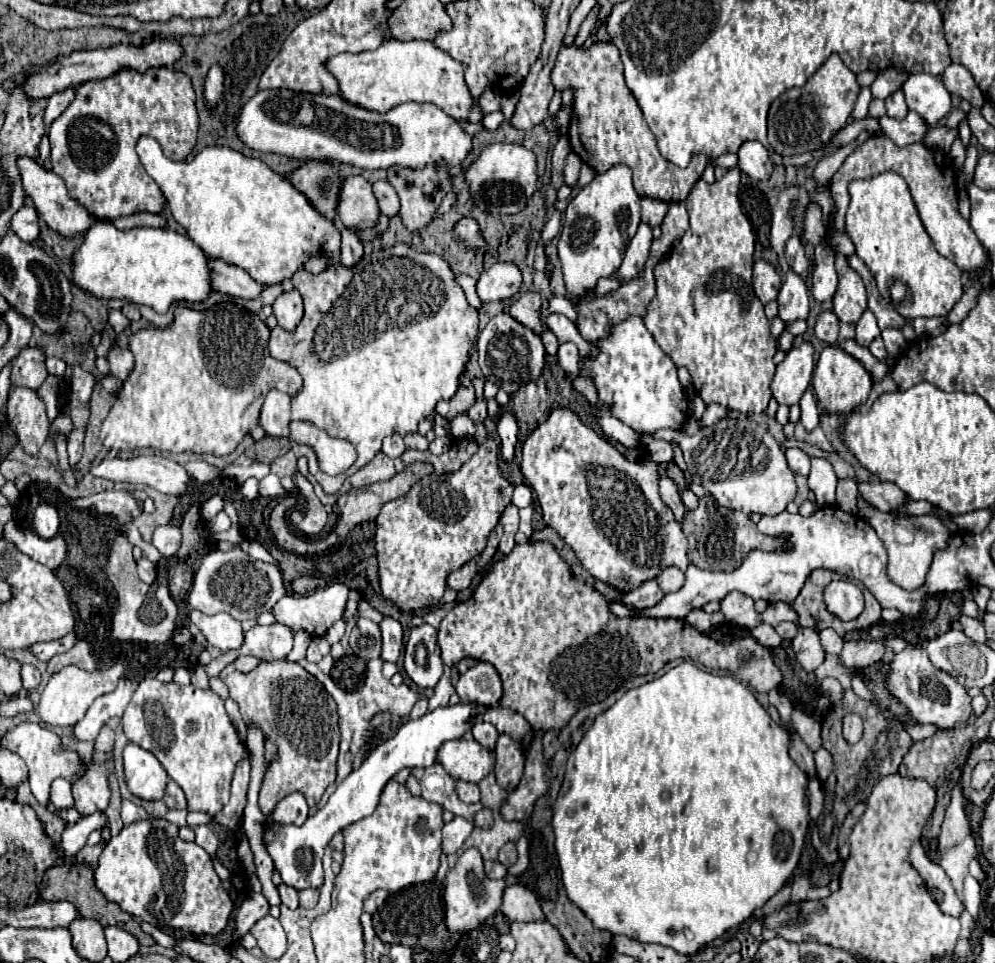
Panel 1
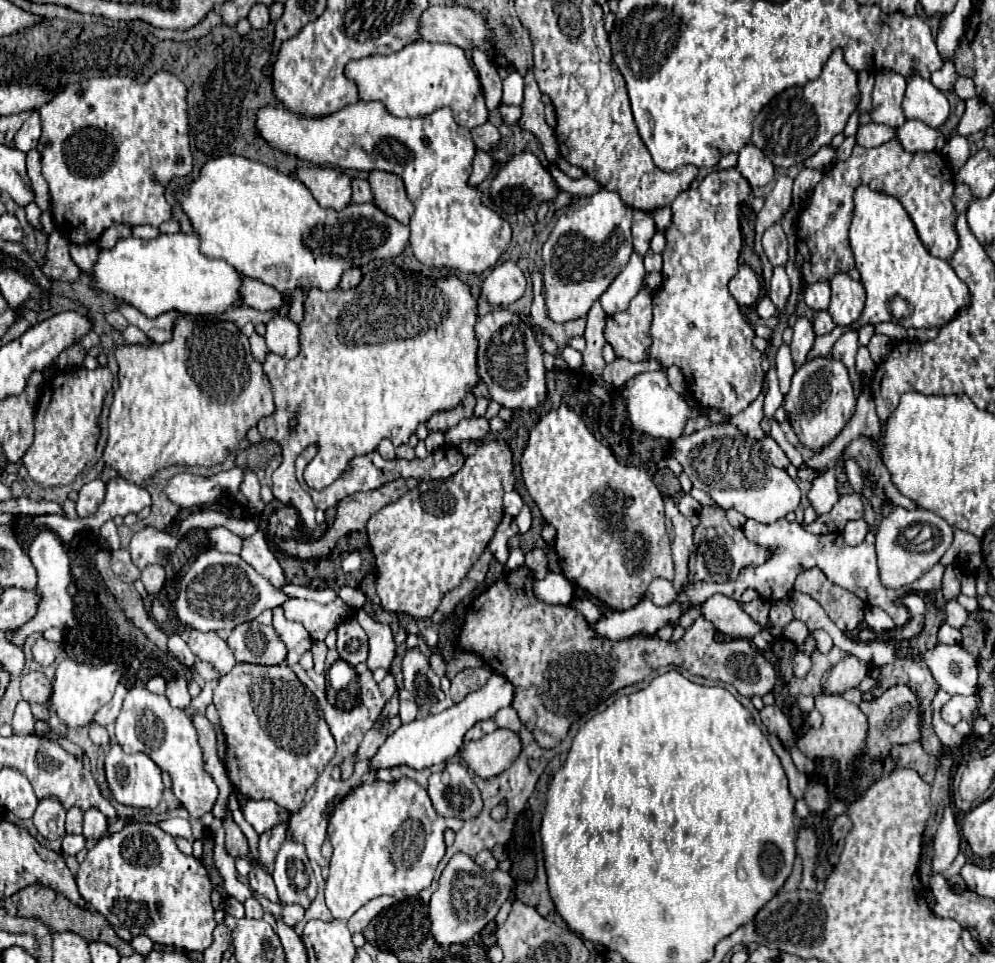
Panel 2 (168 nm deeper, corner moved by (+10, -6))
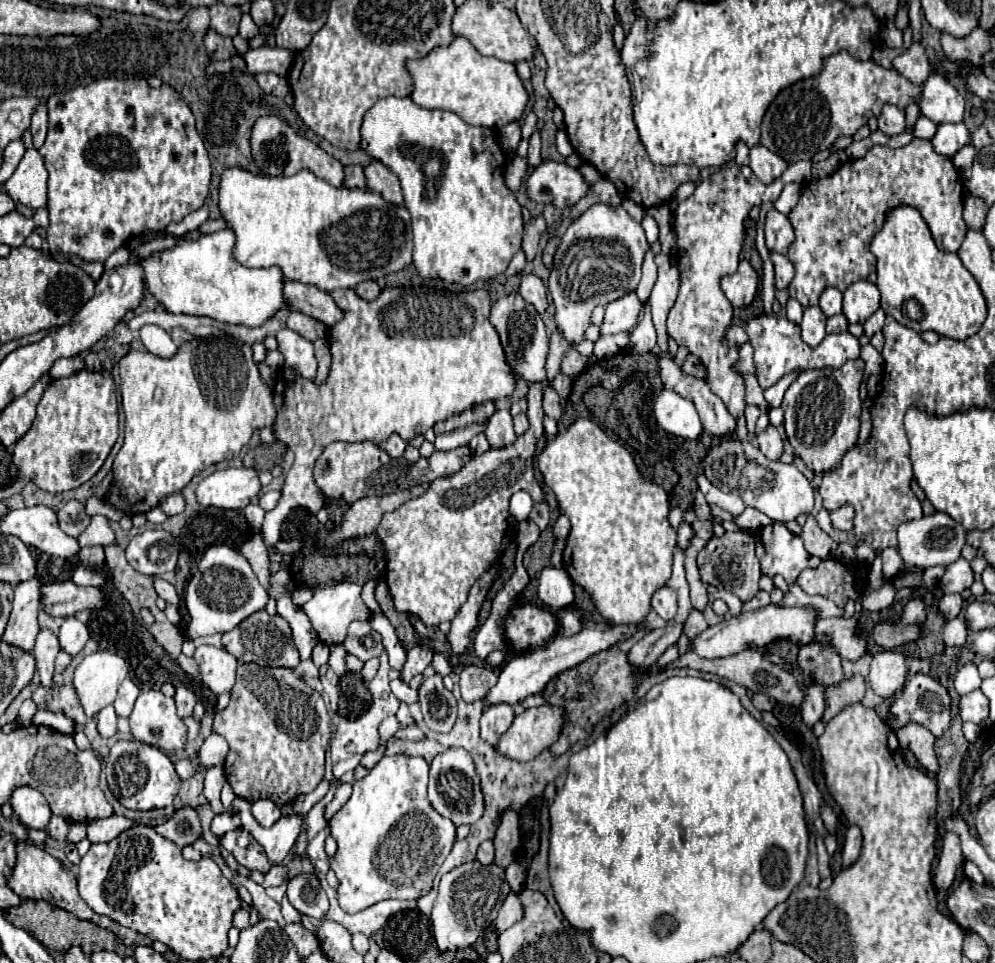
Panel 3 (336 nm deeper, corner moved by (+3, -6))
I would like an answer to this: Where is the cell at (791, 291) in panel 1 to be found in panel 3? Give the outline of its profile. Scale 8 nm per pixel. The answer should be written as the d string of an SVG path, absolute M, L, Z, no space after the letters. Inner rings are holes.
M770 251L770 259L774 263L774 269L776 269L776 287L778 289L786 289L794 277L794 267L792 263L786 259L786 255L782 253L776 253L776 251Z

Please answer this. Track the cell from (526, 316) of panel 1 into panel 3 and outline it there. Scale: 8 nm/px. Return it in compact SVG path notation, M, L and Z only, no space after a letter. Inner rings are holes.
M570 349L568 353L566 353L566 357L564 357L564 361L562 361L562 373L564 375L568 375L570 379L574 379L576 375L580 375L580 371L586 367L584 365L584 355L580 355L578 351L574 351L574 349Z

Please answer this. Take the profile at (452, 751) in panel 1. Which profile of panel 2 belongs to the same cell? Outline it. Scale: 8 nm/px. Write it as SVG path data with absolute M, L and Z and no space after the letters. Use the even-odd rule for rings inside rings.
M497 729L479 741L463 743L459 761L479 777L495 777L511 767L521 753L521 739L509 729Z

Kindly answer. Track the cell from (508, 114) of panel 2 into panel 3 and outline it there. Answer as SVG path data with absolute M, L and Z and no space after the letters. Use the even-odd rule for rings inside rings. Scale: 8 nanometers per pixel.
M537 130L529 139L529 149L526 159L531 167L536 167L543 161L541 157L541 137Z

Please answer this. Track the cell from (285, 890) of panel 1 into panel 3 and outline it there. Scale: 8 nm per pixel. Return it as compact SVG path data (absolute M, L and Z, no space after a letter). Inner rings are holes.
M252 841L248 845L248 849L244 849L242 857L236 857L236 861L248 869L256 869L260 873L268 873L270 871L270 861L264 853L264 849L260 849L260 845L256 845L256 841Z

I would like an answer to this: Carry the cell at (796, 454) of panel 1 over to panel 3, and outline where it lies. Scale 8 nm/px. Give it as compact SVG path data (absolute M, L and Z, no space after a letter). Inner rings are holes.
M768 425L762 433L756 435L756 443L768 459L778 459L782 455L782 439L780 439L776 427L772 427L772 425Z

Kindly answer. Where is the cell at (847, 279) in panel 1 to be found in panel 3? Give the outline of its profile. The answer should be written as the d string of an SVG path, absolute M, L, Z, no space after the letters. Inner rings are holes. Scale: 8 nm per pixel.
M856 281L844 291L844 315L850 323L864 323L880 307L880 291L870 281Z

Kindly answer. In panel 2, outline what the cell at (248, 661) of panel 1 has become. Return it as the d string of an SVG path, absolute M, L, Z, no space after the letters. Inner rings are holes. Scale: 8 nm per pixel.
M197 661L197 663L195 663L195 669L197 669L197 673L199 673L199 675L201 675L205 681L219 679L219 673L217 673L217 669L213 669L213 665L209 665L209 663Z

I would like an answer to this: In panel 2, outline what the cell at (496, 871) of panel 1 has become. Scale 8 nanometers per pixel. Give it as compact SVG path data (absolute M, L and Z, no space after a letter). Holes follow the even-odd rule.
M481 851L477 857L475 857L475 863L481 867L481 869L485 869L485 871L495 871L497 869L497 861L493 859L493 855L491 855L491 851Z

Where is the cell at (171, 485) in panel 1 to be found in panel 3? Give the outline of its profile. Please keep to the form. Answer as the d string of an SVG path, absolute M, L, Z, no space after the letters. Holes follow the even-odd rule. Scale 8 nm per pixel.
M230 467L208 475L198 485L198 503L202 507L220 509L244 509L252 497L260 493L260 481L256 469Z

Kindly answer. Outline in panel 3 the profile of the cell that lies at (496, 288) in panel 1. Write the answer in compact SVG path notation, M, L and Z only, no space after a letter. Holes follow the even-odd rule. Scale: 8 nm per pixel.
M522 275L522 283L518 293L536 307L538 313L544 313L548 307L548 299L546 299L546 287L542 283L540 277L536 275Z

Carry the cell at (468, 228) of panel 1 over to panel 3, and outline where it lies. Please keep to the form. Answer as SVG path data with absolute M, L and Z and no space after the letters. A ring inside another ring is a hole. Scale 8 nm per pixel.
M386 97L366 111L362 123L362 149L388 165L400 179L404 205L410 211L414 225L414 267L422 277L472 285L478 279L502 275L510 259L520 251L524 231L522 209L504 183L506 153L496 138L498 134L492 129L468 125L454 111L424 109L416 105L412 97ZM434 157L442 163L436 175L426 171L426 163L434 161ZM428 179L436 181L436 193L426 191Z

